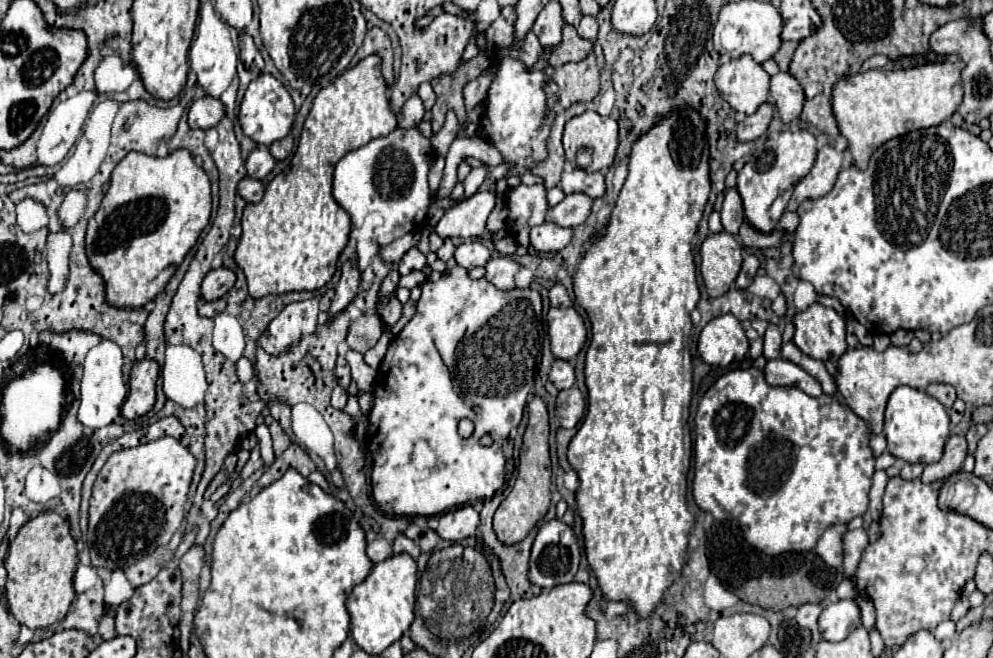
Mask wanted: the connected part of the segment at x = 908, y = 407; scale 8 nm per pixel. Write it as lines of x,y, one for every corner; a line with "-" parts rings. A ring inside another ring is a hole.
898,386
886,406
884,434
888,440
888,452
910,464
932,464
942,458
944,444
950,436
950,418
946,408
932,396
910,386

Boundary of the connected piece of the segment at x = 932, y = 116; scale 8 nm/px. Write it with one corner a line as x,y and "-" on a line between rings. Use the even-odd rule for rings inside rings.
950,58
908,70
868,70
840,80
832,92
832,108
840,132
848,140
854,166
866,170
872,152
890,138
950,120
964,98
960,86
962,68
964,62
960,58

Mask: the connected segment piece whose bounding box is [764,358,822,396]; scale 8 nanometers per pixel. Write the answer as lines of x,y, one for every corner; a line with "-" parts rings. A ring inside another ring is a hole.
782,358
768,360
768,364
764,368
764,378
770,386
796,386
798,390
806,392
808,396
822,394
822,386
814,376
810,376
806,370
802,370
794,362
788,362

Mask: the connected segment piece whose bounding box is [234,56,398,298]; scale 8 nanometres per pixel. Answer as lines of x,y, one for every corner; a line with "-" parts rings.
368,56
318,92
288,174
278,174
268,184
262,202
246,204
242,236
234,258
246,274
252,298
316,290
336,274
336,264
348,244
352,222
332,196
334,166
344,154
398,128
380,64
380,56

